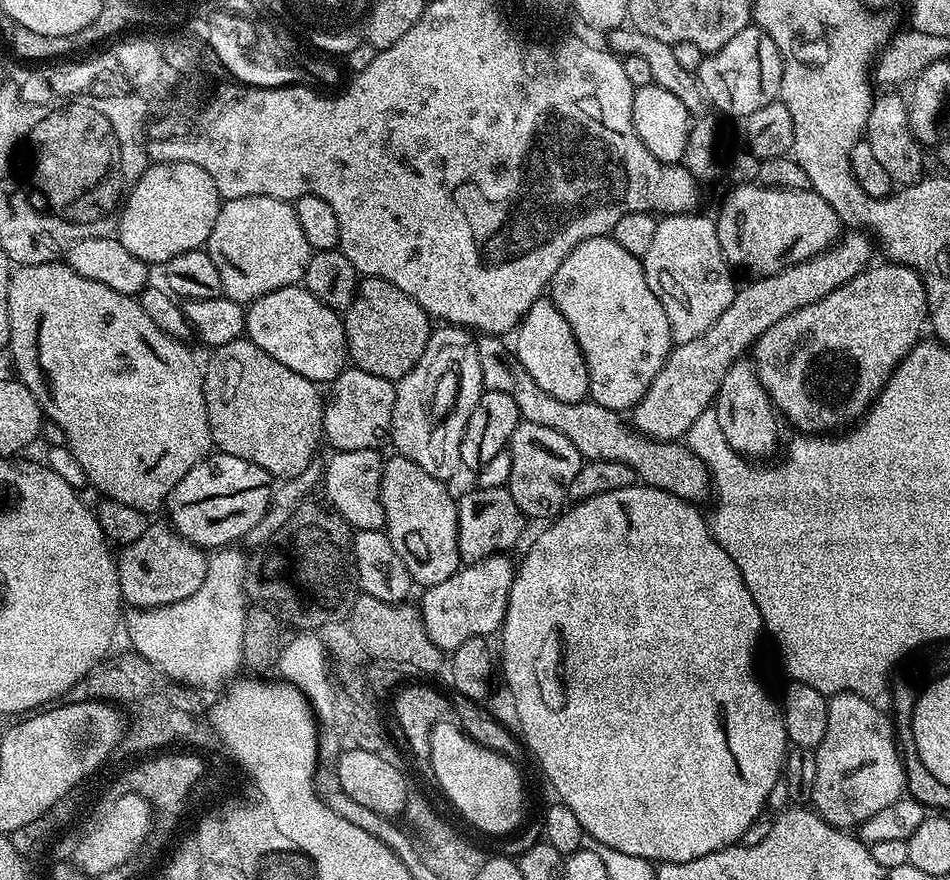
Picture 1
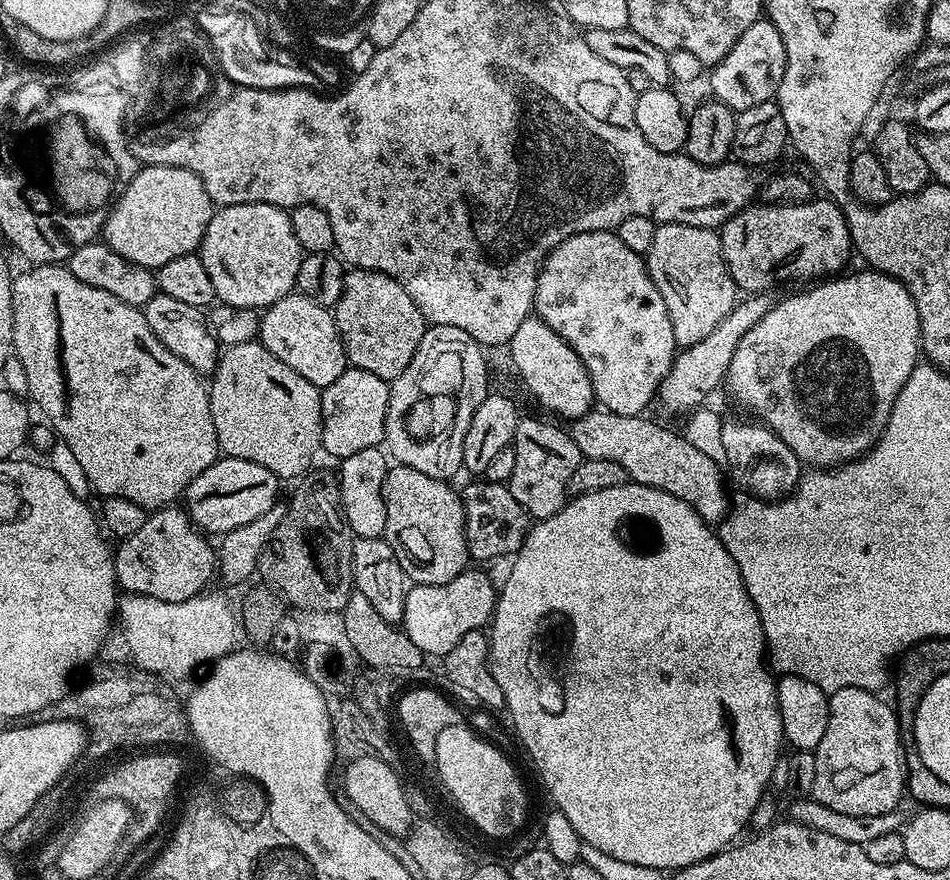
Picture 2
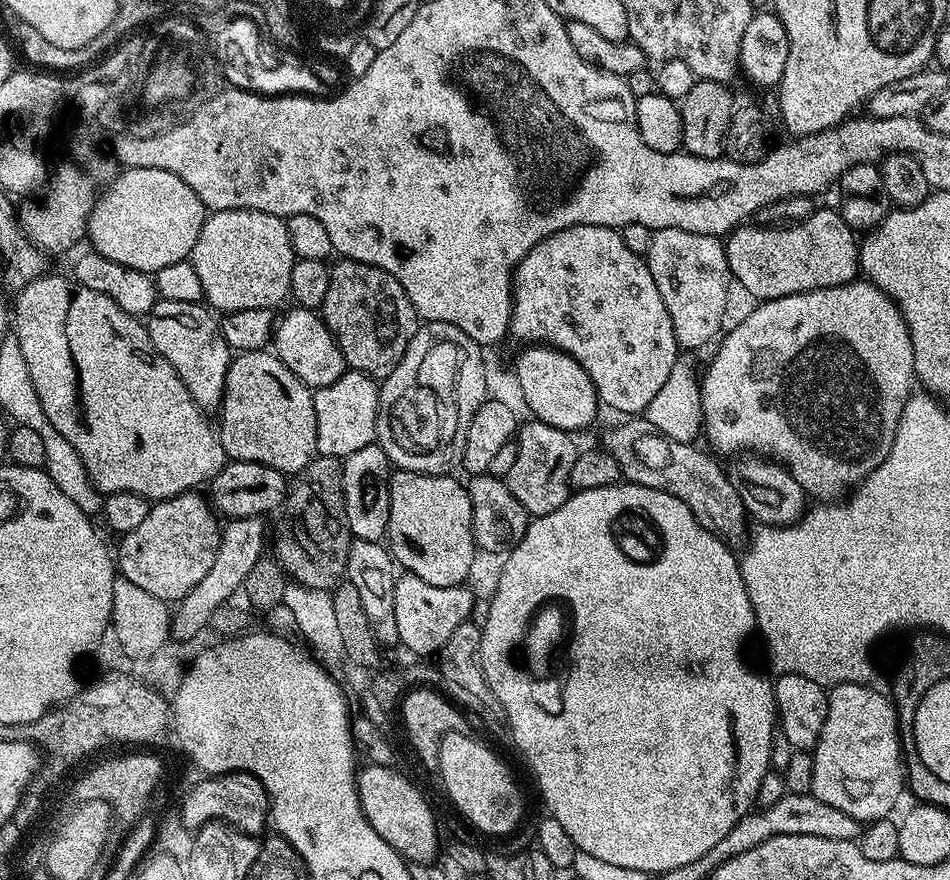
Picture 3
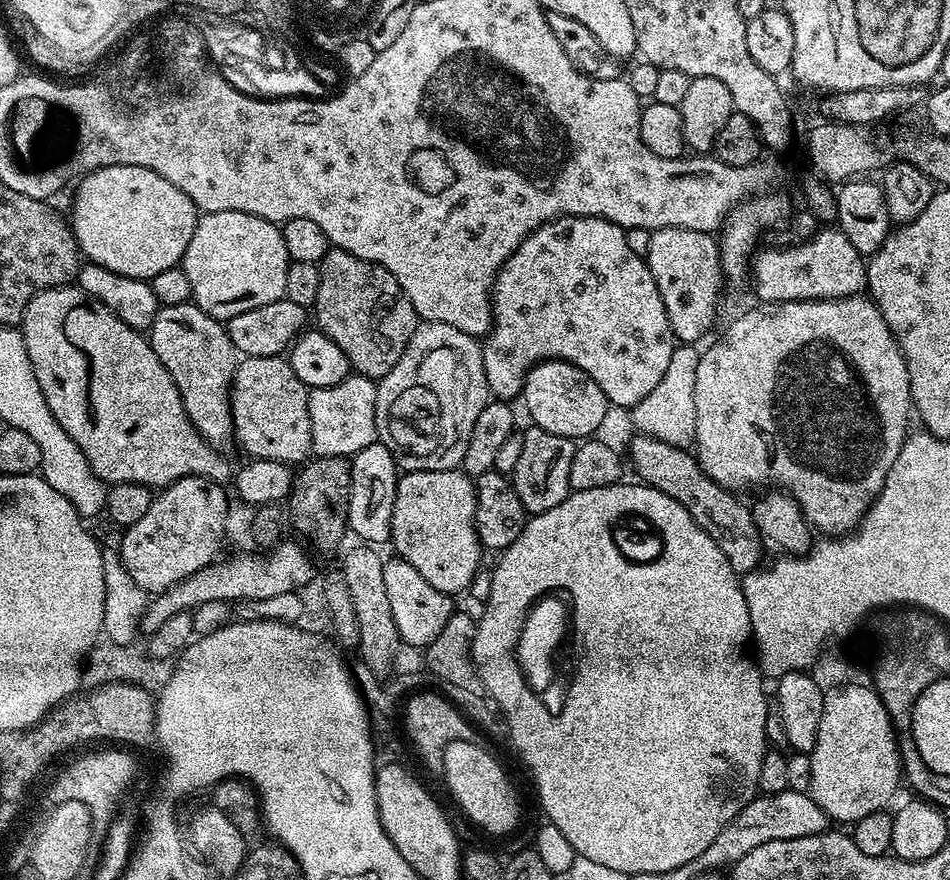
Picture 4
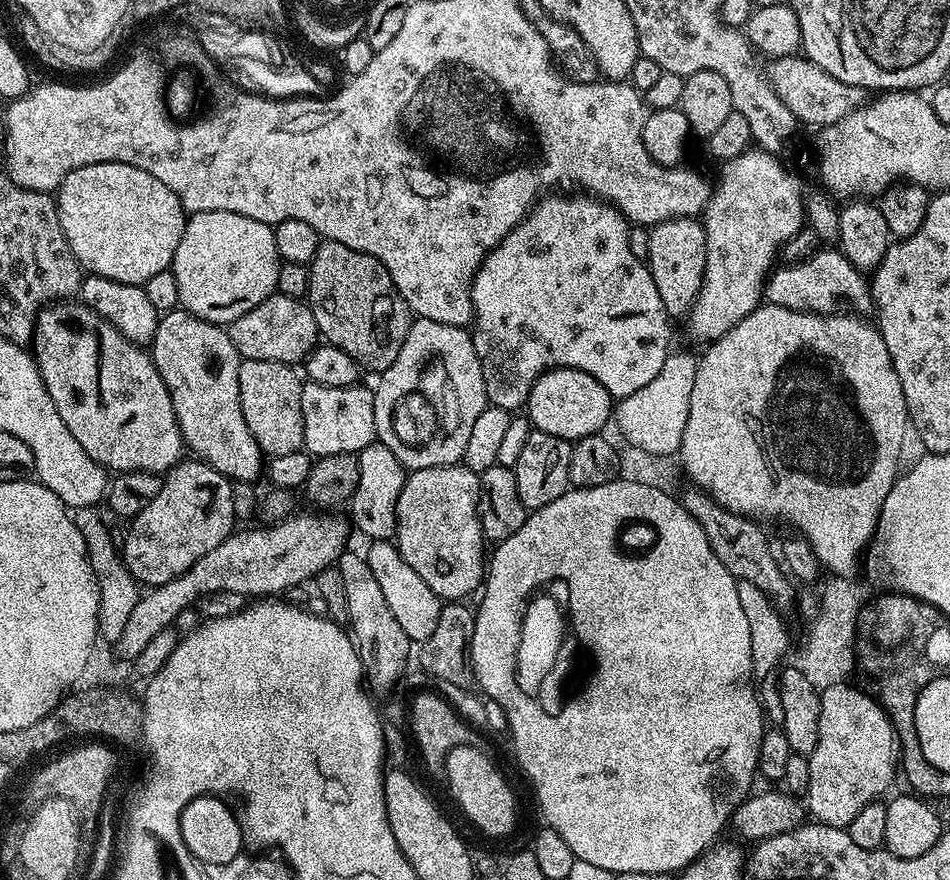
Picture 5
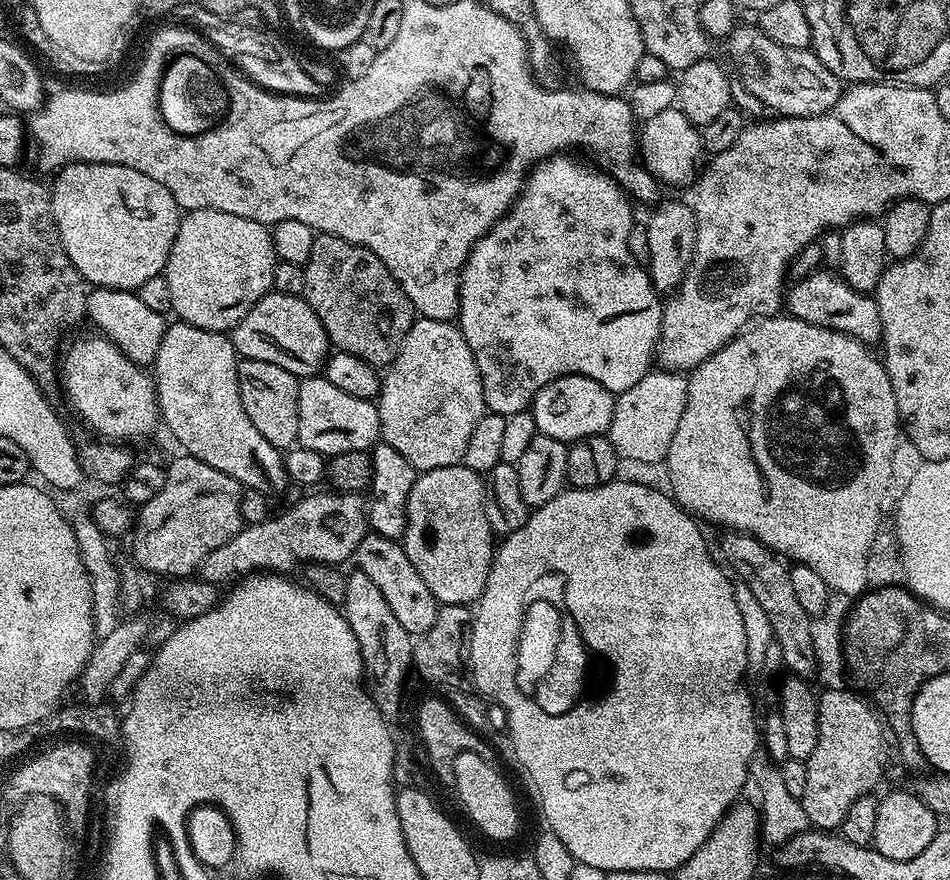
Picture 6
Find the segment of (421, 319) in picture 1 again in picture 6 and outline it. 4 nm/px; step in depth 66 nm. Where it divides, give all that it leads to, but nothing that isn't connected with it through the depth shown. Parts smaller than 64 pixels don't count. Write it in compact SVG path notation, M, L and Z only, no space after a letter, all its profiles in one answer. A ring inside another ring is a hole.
M318 234L314 238L314 247L310 250L310 258L305 262L306 286L303 299L318 314L318 322L328 335L328 343L335 351L354 354L373 366L387 366L398 354L406 334L414 319L414 309L410 298L398 286L394 274L386 270L382 258L354 242L346 242L346 238Z

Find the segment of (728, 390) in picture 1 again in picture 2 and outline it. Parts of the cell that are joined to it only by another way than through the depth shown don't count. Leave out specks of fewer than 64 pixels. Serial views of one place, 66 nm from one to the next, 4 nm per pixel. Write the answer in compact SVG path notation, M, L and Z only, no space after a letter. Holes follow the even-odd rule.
M724 420L720 426L720 441L724 451L727 471L745 489L769 502L779 500L796 489L802 475L802 461L782 438L778 438L764 422L748 420Z

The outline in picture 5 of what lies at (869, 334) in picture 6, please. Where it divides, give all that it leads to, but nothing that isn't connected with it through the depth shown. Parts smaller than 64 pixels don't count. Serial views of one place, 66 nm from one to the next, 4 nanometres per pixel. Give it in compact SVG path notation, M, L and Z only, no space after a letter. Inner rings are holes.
M828 246L820 251L824 252L816 252L797 264L788 264L785 268L777 267L764 286L763 299L786 310L813 312L823 316L835 316L845 310L852 314L871 313L874 305L869 277L859 272L843 252L835 247Z

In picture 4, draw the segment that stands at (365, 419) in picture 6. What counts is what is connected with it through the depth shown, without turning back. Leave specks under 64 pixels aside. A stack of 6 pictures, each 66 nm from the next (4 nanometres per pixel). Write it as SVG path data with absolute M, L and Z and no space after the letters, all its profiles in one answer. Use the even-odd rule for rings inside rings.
M349 374L338 386L314 388L308 393L310 410L310 438L316 456L351 458L358 450L377 443L376 385L367 376Z

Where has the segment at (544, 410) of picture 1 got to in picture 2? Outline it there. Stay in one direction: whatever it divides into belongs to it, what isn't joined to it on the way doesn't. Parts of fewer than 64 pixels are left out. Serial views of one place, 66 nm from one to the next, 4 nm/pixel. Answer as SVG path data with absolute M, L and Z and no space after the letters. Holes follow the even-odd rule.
M593 410L571 421L570 435L583 459L606 458L618 462L618 466L626 470L629 481L674 494L674 498L682 498L709 526L719 525L730 507L721 465L702 454L702 450L695 448L679 431L671 432L646 417Z

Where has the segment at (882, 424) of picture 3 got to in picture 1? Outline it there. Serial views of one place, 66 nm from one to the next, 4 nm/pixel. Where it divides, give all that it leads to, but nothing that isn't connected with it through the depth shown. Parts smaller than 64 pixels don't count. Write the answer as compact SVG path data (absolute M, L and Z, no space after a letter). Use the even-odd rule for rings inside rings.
M873 263L850 282L810 306L786 314L757 338L750 356L776 411L804 434L832 434L855 425L872 406L902 358L919 344L928 320L928 299L919 272L904 264Z

